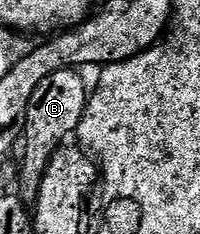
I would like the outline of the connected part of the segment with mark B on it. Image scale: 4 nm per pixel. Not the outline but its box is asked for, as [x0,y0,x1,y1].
[16,69,87,206]

